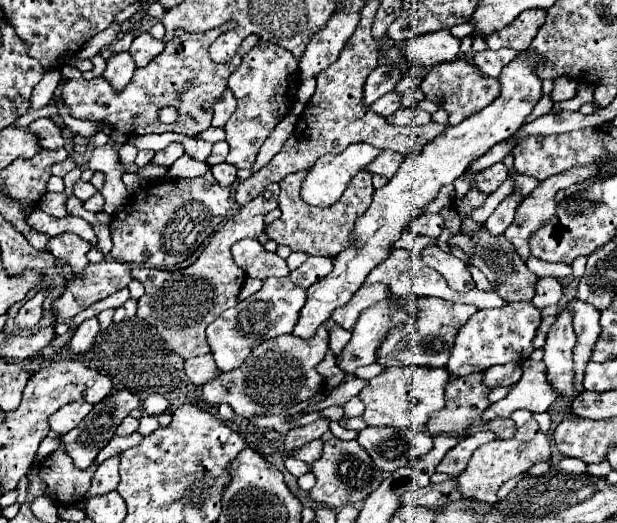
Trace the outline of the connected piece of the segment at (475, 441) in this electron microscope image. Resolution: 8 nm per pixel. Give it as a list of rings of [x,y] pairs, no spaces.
[[[486,431],[486,433],[476,433],[470,435],[468,439],[462,439],[462,443],[458,443],[454,449],[450,449],[444,459],[438,463],[436,473],[446,473],[446,475],[460,475],[466,467],[466,463],[470,461],[470,455],[484,443],[494,441],[494,433]]]

